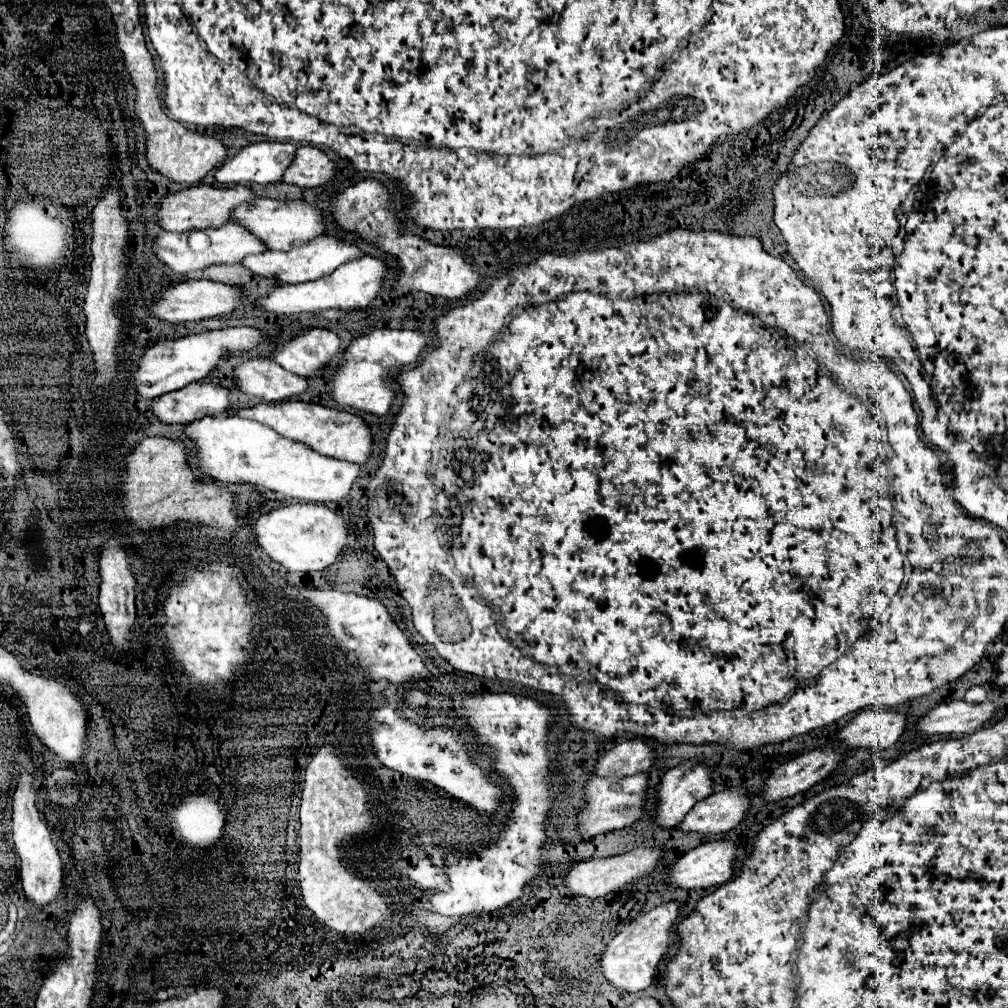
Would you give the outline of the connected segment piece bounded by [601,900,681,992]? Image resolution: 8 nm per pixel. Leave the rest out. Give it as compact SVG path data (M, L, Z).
M679 900L659 904L653 910L645 912L643 916L631 920L609 942L609 946L601 958L601 968L603 968L605 978L613 986L623 988L627 992L639 992L639 990L645 990L653 984L653 980L657 976L657 966L673 942L673 926L675 926L675 920L679 916L679 908L681 908Z

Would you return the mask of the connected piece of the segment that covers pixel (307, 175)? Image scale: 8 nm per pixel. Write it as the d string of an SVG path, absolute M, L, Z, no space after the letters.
M299 146L291 168L283 174L283 182L301 188L317 188L331 182L337 174L337 164L315 146Z

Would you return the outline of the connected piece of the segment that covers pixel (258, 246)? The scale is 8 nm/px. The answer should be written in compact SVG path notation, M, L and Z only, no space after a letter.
M225 224L225 228L187 230L187 232L161 232L155 240L155 254L177 274L205 270L215 264L237 264L245 256L267 252L267 244L241 224Z

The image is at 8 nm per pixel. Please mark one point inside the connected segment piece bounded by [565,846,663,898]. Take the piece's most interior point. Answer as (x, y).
(593, 878)

